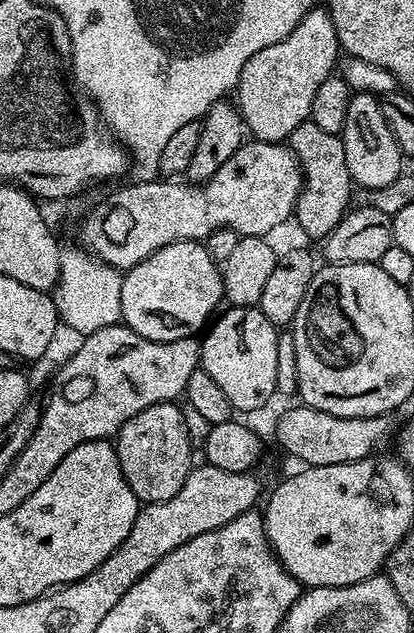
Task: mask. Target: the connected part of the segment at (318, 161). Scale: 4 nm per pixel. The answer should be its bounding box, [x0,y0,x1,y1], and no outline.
[288,120,354,239]

